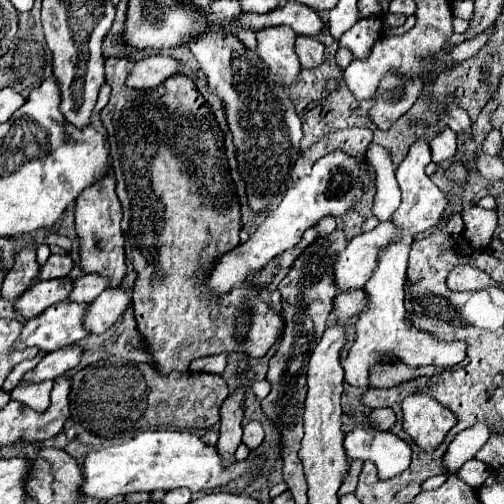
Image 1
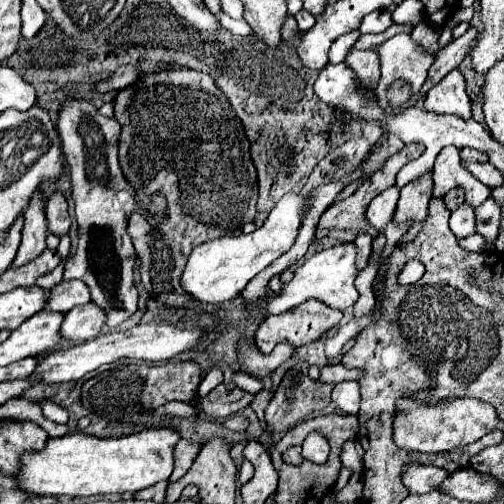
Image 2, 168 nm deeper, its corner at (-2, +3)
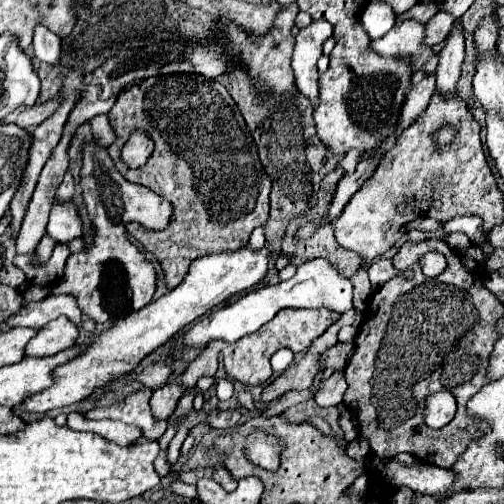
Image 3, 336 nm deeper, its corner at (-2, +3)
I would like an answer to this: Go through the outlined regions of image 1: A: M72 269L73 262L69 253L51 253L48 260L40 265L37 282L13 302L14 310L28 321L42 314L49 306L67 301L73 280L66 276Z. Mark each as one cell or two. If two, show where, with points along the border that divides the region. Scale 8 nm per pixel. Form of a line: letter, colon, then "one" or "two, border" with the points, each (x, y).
A: two, border (65, 277), (39, 279), (37, 281)

